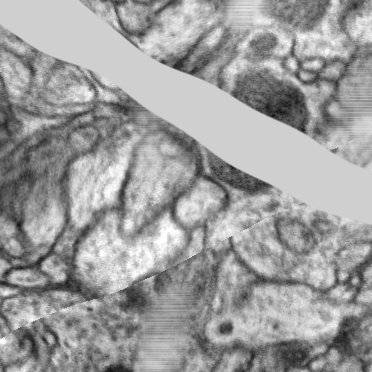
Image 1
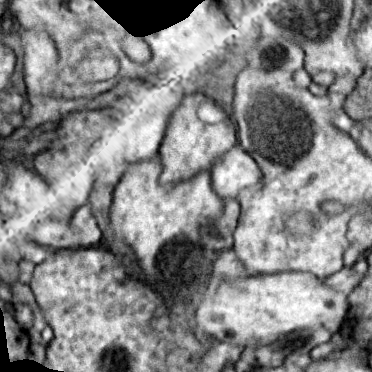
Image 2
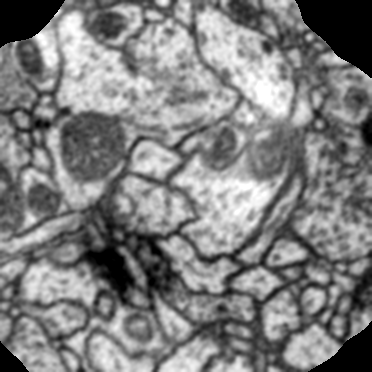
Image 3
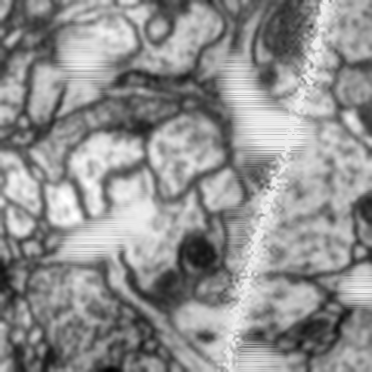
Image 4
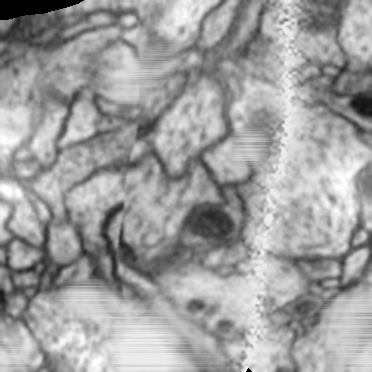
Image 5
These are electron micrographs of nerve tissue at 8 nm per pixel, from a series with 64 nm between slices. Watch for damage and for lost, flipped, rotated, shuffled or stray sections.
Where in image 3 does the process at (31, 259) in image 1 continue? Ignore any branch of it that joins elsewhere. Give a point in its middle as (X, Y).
(292, 273)

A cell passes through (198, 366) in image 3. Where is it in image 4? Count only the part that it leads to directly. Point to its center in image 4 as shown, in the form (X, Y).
(47, 79)

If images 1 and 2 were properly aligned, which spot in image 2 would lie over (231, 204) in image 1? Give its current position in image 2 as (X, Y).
(268, 184)

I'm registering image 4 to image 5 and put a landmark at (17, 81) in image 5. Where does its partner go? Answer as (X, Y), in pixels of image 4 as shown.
(13, 64)

